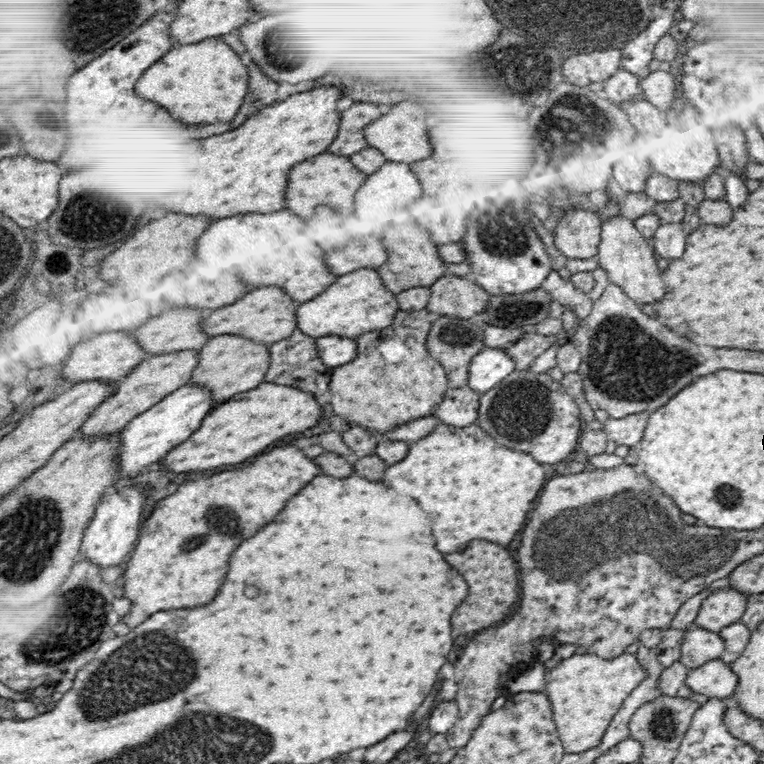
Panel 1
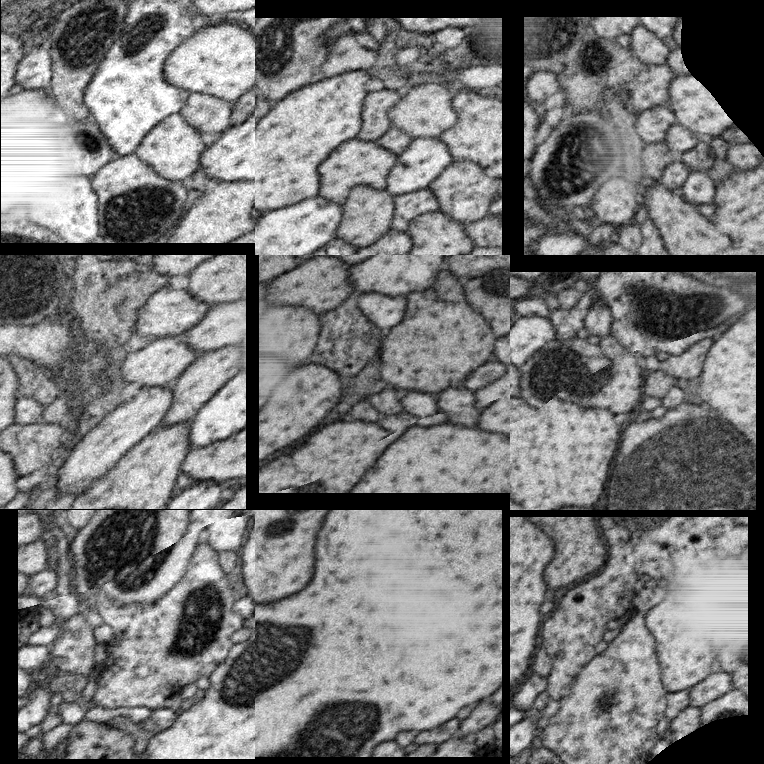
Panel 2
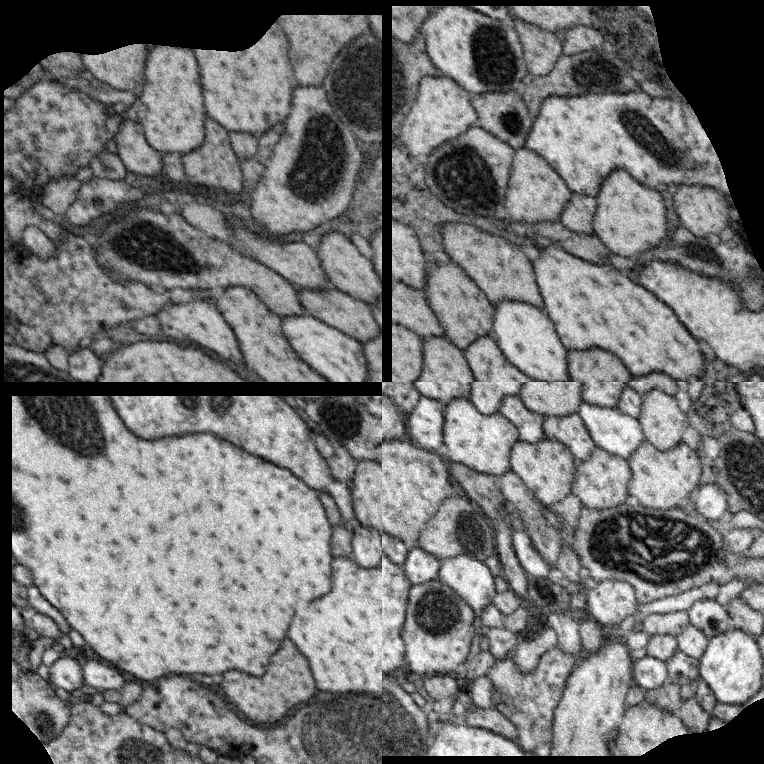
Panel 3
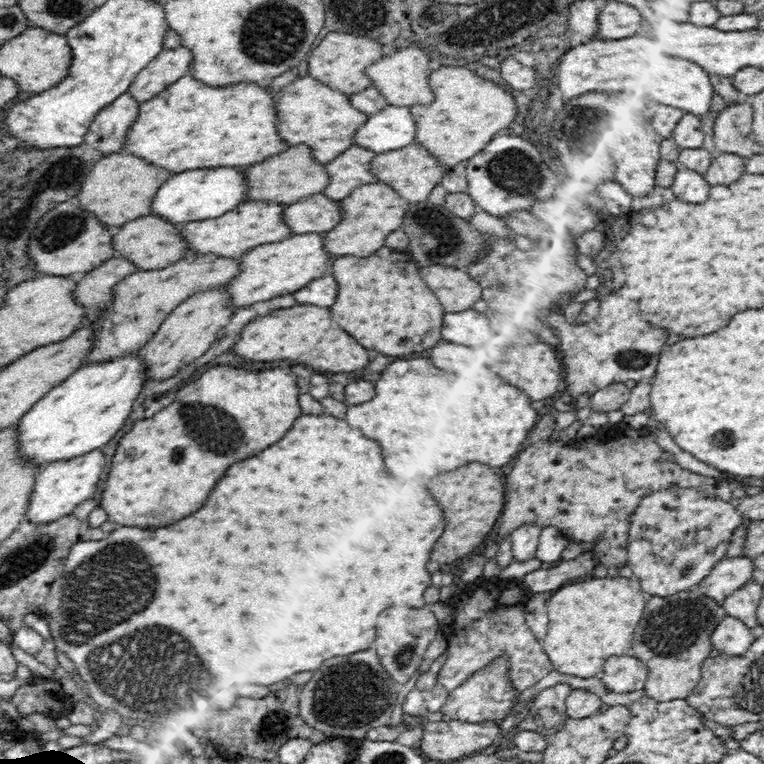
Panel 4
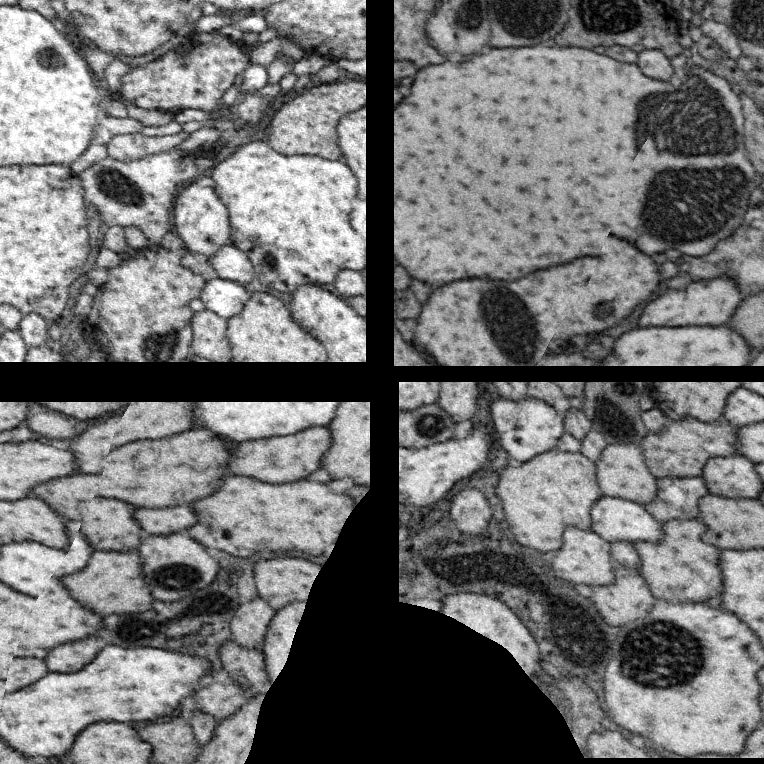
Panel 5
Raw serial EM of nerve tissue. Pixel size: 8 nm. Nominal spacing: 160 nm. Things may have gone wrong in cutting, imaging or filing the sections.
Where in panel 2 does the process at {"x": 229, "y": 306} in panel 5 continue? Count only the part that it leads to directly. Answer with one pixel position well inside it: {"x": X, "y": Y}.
{"x": 529, "y": 335}

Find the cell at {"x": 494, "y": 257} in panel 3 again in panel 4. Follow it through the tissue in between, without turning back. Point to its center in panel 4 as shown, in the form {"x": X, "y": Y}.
{"x": 122, "y": 187}

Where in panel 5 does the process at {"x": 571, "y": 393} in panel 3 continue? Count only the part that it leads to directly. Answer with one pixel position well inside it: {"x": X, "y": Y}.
{"x": 740, "y": 524}

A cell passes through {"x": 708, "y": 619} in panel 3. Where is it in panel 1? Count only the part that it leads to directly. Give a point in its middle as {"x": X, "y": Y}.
{"x": 631, "y": 171}

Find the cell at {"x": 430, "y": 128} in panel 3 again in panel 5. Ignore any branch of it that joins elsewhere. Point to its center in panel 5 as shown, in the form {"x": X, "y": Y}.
{"x": 105, "y": 748}

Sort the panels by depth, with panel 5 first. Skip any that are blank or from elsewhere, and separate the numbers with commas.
5, 4, 1, 2, 3

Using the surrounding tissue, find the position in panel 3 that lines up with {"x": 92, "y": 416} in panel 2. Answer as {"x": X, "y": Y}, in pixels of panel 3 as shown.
{"x": 257, "y": 195}

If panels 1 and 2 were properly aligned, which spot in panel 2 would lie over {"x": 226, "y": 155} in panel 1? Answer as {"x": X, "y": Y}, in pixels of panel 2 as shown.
{"x": 244, "y": 135}

